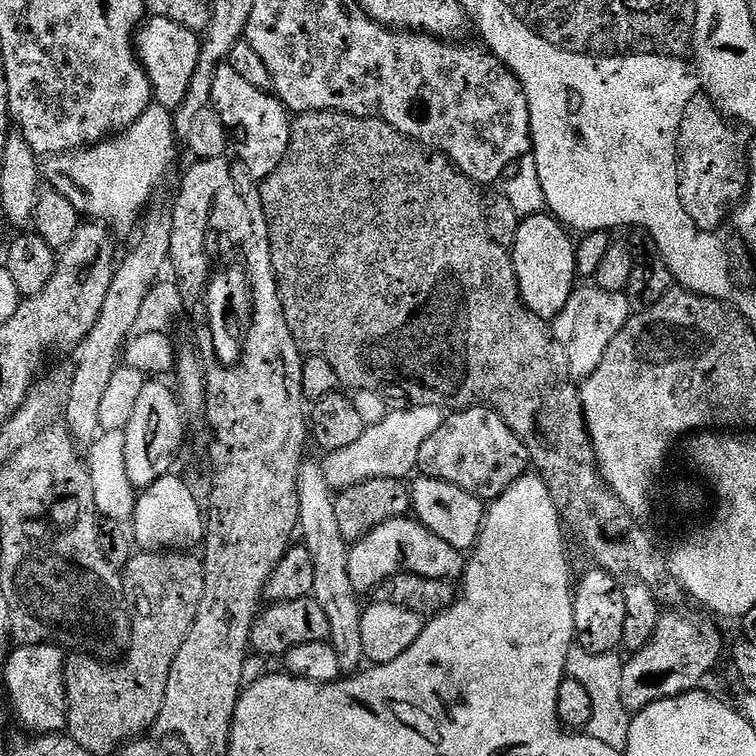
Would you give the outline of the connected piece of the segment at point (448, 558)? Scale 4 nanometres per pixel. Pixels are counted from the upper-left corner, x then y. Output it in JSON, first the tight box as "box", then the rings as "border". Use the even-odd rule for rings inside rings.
{"box":[348,516,466,594],"border":[[[408,516],[382,522],[382,526],[370,530],[370,534],[355,541],[348,550],[350,583],[357,594],[375,593],[379,584],[386,582],[391,576],[397,576],[399,572],[455,581],[463,577],[465,563],[466,556],[461,549],[450,546],[450,542],[442,542],[438,534],[431,532],[419,520]]]}

